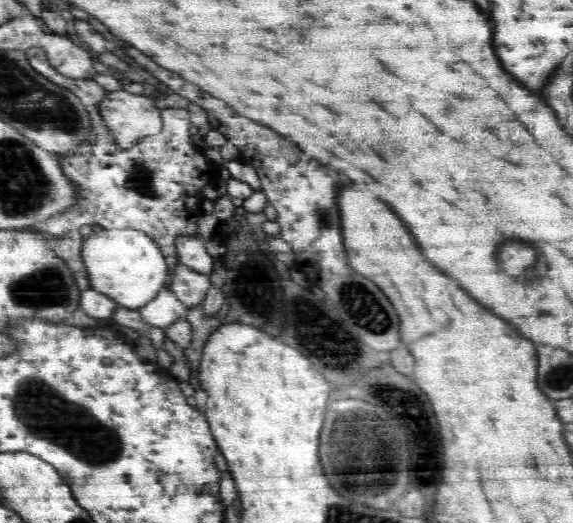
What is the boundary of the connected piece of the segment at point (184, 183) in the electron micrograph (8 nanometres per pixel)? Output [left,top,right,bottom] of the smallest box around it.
[24,47,225,289]

